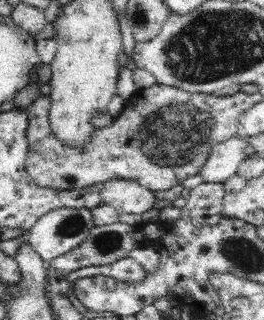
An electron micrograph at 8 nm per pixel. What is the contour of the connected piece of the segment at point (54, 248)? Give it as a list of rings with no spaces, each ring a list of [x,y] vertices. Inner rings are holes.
[[[58,208],[40,216],[30,228],[29,243],[48,265],[86,240],[94,228],[93,214],[87,208]]]

